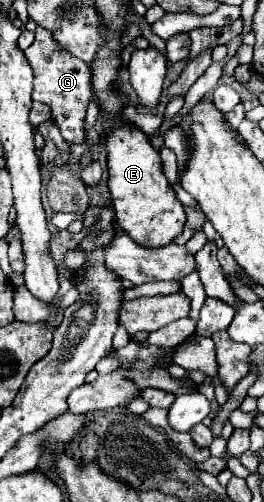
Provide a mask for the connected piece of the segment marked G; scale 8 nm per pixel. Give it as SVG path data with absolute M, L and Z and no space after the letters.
M36 29L34 43L24 51L32 71L34 71L34 91L32 99L46 103L52 107L52 119L60 127L60 133L66 141L82 143L84 141L84 115L86 105L92 99L90 91L90 67L84 61L78 61L76 57L70 57L60 45L54 45L50 33L46 29Z

